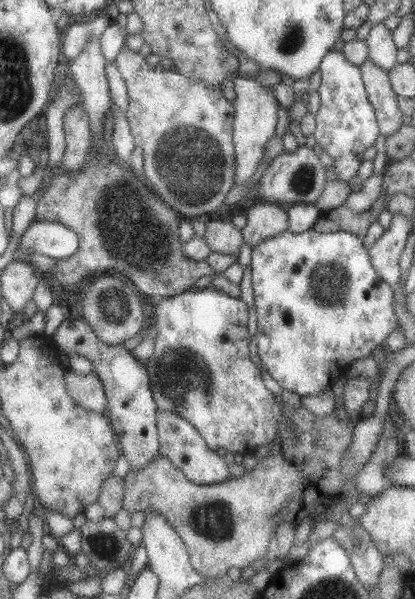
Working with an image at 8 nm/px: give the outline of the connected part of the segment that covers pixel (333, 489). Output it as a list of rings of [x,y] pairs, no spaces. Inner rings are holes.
[[[281,403],[281,418],[278,426],[278,432],[273,440],[273,446],[271,446],[271,450],[269,450],[269,454],[265,456],[265,458],[261,458],[256,461],[256,465],[253,467],[252,471],[246,472],[239,479],[227,479],[226,481],[210,484],[210,485],[201,485],[195,482],[191,482],[184,474],[179,470],[172,462],[169,462],[169,459],[165,459],[163,457],[157,457],[153,462],[150,462],[147,466],[140,468],[139,470],[129,470],[125,477],[123,477],[124,484],[124,497],[122,498],[122,507],[129,512],[139,512],[139,511],[153,511],[155,513],[162,514],[168,521],[171,526],[179,533],[181,540],[185,543],[187,547],[187,552],[190,556],[190,561],[192,567],[203,577],[203,581],[207,581],[208,579],[216,579],[221,576],[226,576],[227,570],[229,568],[241,568],[244,569],[249,567],[249,565],[256,560],[265,558],[267,547],[269,546],[269,542],[271,542],[272,536],[276,534],[277,528],[281,526],[281,524],[292,524],[297,528],[298,526],[313,526],[318,519],[322,519],[324,515],[327,514],[327,509],[331,508],[336,504],[341,504],[341,502],[355,502],[358,501],[359,492],[355,488],[355,479],[356,474],[353,473],[348,481],[344,481],[344,476],[340,471],[340,466],[342,466],[342,462],[344,459],[345,451],[349,449],[349,445],[353,443],[353,426],[349,423],[348,419],[339,420],[337,419],[337,415],[335,414],[335,410],[328,414],[326,417],[317,418],[314,417],[306,408],[303,407],[290,407],[287,404]],[[315,509],[323,509],[322,513],[319,515],[313,515]]]

